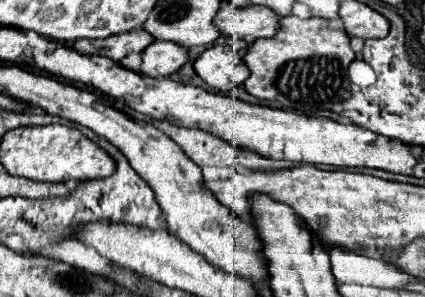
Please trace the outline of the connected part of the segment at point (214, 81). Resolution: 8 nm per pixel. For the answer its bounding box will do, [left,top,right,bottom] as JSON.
[194,45,250,93]

